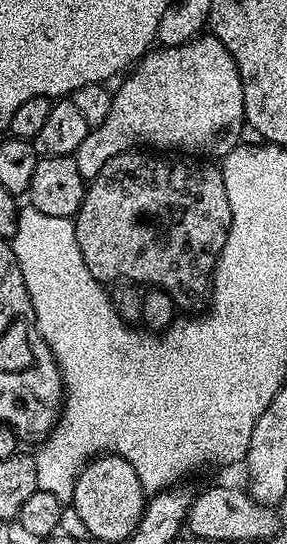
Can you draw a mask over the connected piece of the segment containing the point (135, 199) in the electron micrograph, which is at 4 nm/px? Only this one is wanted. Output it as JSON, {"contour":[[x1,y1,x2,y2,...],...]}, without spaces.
{"contour":[[141,149,124,151,111,157,111,161,107,161,107,165,103,165,103,169,99,169,95,178,88,180,81,208,77,210,75,216,75,237,79,245,79,253,83,253,83,261,87,265,87,269,91,269,93,276,103,284,113,285,118,281,128,281,134,285,162,287,172,297,178,308,197,307,201,302,202,306,211,291,213,266,217,264,217,258,221,255,223,245,227,241,227,233,231,229,231,205,227,201,227,189,223,185,221,169,216,162,172,163,171,160,160,159,157,155,160,154,146,153]]}

